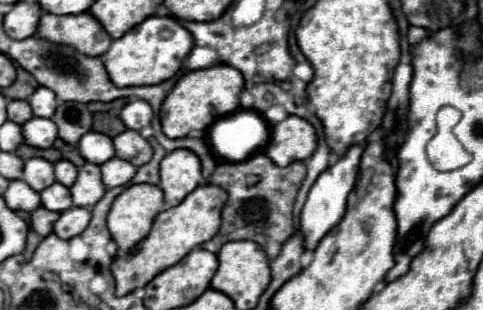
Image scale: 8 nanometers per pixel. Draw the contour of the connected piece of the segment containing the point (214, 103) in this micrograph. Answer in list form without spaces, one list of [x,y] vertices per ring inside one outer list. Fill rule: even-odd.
[[[213,65],[185,73],[165,97],[159,117],[161,129],[169,139],[185,137],[191,129],[207,129],[215,119],[239,109],[239,95],[243,91],[243,75],[231,65]]]

